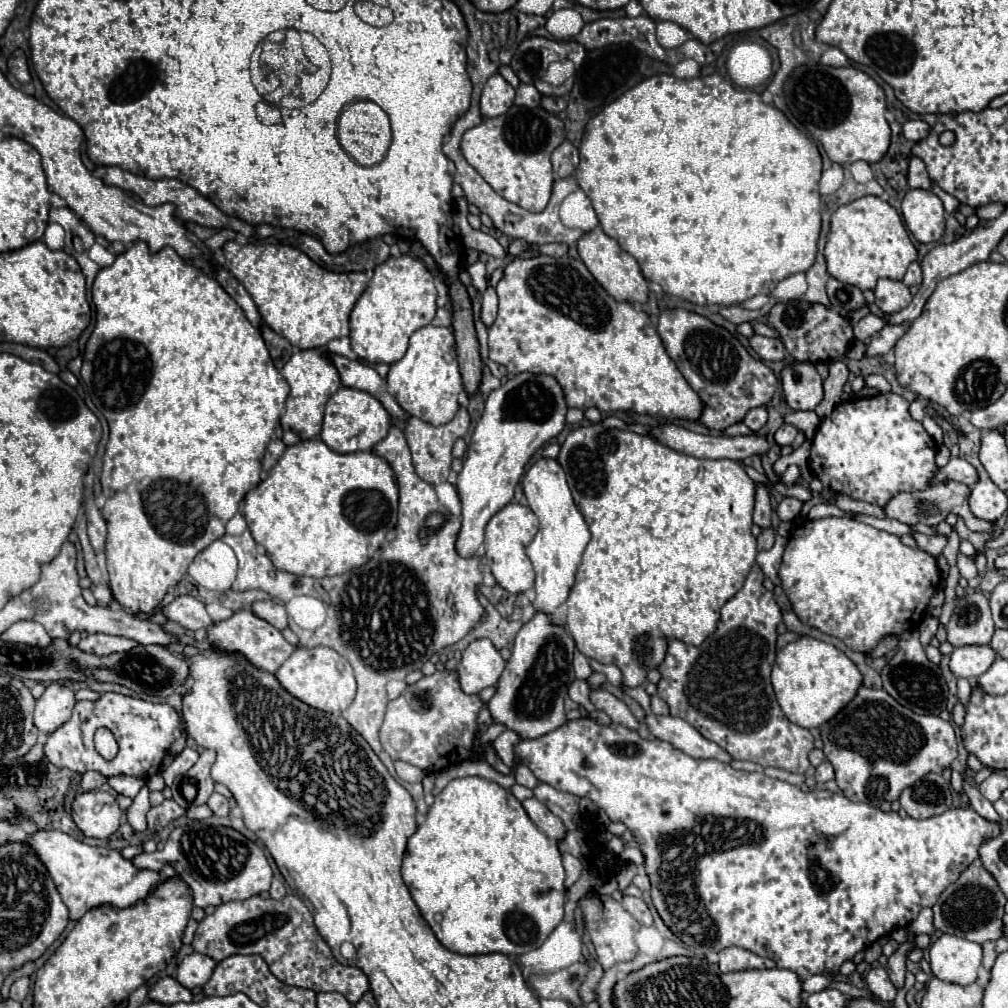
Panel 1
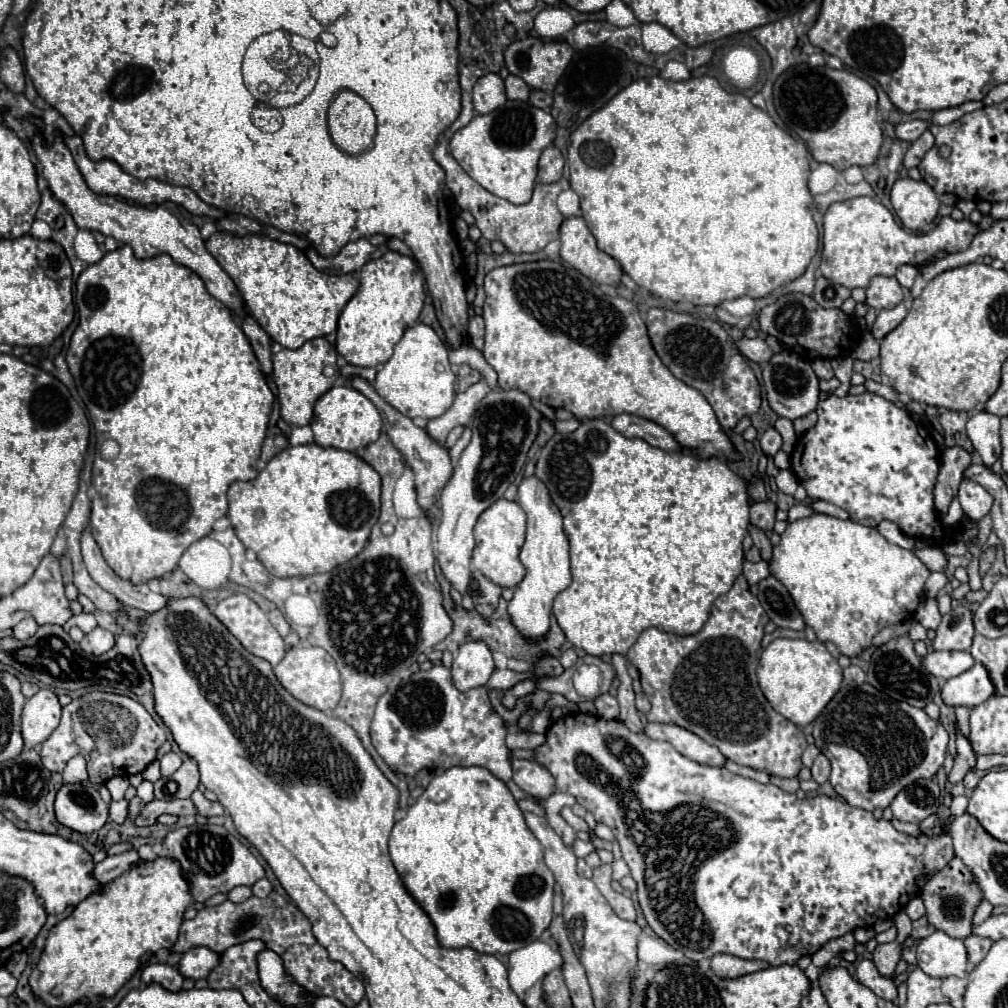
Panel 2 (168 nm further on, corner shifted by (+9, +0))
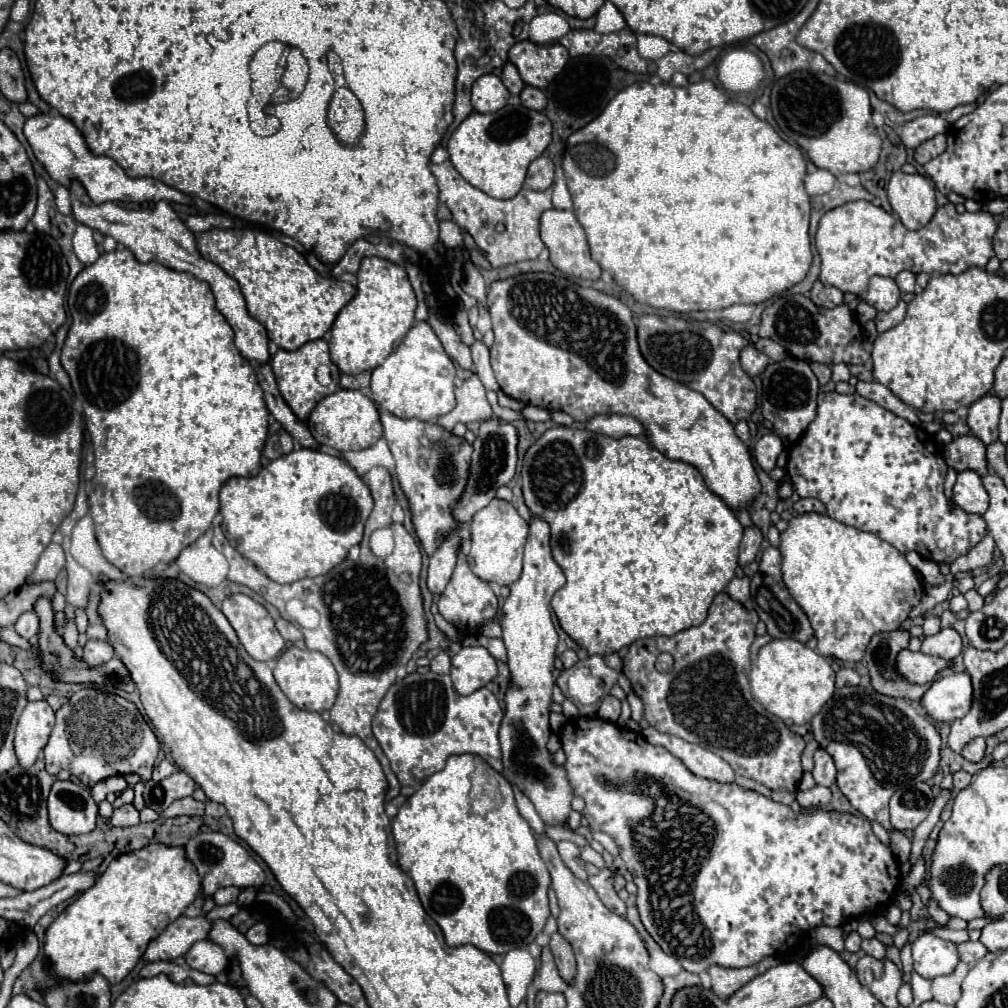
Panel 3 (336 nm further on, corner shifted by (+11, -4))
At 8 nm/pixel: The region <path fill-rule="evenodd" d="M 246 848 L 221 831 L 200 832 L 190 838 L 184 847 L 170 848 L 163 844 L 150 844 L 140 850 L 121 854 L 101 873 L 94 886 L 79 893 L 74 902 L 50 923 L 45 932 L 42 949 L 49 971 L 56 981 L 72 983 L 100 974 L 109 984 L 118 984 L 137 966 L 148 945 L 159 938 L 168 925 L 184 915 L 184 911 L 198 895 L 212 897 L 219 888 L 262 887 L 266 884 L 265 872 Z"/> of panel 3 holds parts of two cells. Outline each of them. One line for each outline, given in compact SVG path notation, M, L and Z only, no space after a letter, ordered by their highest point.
M221 831L200 832L190 838L184 845L185 858L193 864L201 882L201 897L212 897L219 888L234 886L236 888L262 887L266 884L265 872L261 865L252 858L246 848Z
M150 844L140 850L121 854L101 873L94 886L79 893L74 902L50 923L45 932L42 949L49 971L56 981L72 983L100 974L109 984L118 984L137 966L148 945L159 938L168 925L184 915L184 911L201 893L201 882L196 870L185 858L183 847L170 848L163 844Z

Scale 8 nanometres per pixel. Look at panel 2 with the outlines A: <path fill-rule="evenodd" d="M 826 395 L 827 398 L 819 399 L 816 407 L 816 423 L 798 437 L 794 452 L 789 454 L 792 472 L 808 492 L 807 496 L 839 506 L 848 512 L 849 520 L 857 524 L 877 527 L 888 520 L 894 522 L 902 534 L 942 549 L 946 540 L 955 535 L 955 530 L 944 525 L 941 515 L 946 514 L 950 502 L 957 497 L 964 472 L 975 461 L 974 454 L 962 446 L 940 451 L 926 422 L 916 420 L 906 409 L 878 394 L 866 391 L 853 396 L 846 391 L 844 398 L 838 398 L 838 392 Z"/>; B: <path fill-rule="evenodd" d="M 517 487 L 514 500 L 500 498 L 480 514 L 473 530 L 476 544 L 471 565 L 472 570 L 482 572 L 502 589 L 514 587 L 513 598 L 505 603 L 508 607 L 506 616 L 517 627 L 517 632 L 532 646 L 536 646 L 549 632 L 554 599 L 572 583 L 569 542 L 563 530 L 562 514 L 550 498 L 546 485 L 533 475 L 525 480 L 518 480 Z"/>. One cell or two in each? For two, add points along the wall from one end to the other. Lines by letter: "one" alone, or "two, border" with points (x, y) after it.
A: two, border (941, 451), (939, 468), (933, 487), (933, 502), (936, 511), (940, 515)
B: two, border (515, 499), (526, 514), (526, 528), (518, 554), (525, 573), (514, 587)

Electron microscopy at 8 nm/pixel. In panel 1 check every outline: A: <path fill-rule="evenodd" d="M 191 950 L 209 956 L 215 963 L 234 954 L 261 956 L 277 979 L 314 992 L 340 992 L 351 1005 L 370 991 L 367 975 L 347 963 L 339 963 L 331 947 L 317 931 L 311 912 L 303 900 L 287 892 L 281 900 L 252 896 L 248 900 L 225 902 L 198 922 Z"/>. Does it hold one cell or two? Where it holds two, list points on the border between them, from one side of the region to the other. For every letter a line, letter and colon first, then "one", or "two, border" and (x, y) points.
A: one

